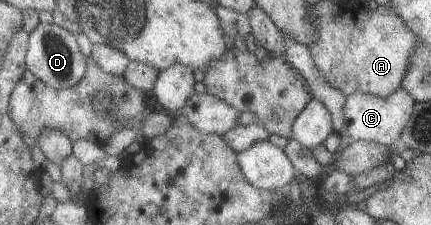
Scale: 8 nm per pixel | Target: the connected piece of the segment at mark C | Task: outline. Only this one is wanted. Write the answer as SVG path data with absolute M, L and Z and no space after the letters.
M402 87L385 98L358 92L350 94L344 106L346 135L350 135L354 140L366 140L390 146L401 138L402 130L411 118L415 102Z

